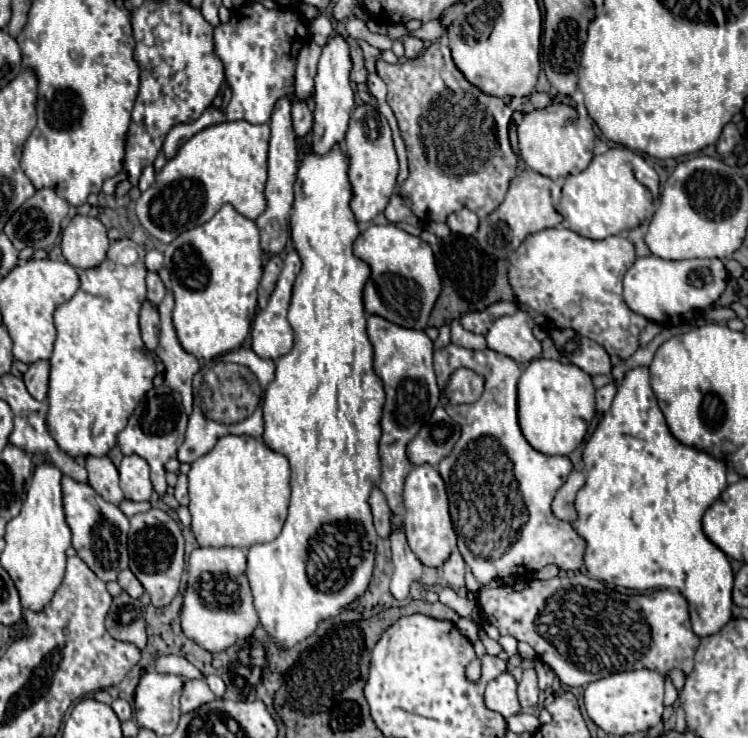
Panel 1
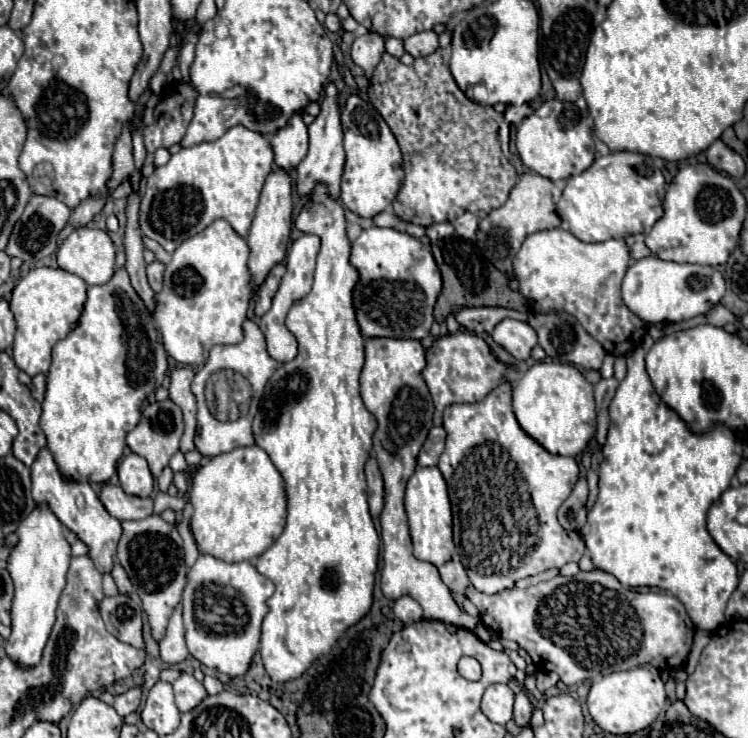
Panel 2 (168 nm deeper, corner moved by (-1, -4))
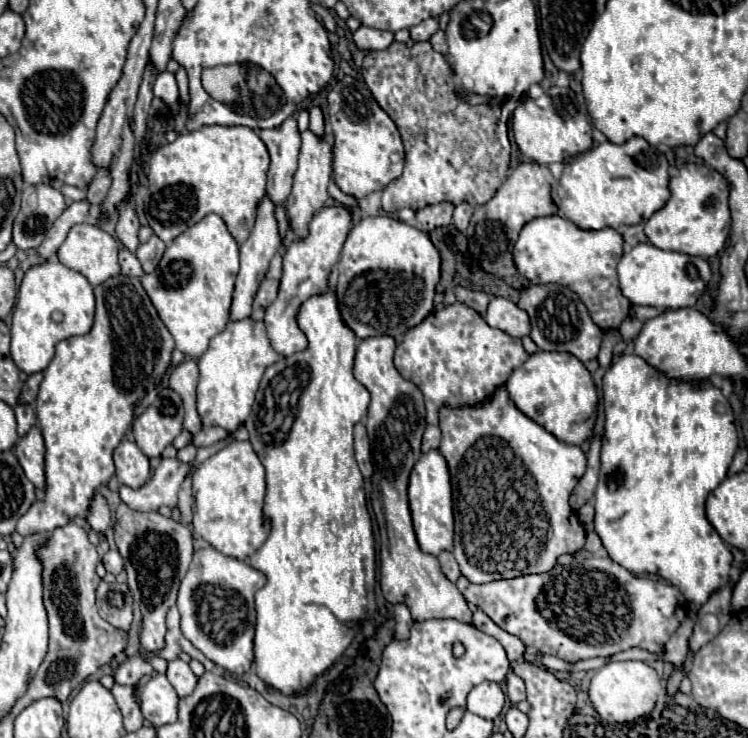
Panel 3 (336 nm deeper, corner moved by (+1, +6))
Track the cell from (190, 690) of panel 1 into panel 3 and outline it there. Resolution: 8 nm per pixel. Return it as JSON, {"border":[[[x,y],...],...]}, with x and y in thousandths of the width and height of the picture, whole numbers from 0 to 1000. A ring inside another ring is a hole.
{"border":[[[231,893],[223,898],[223,920],[229,923],[229,928],[234,931],[237,942],[239,944],[250,944],[255,942],[255,936],[261,934],[263,928],[263,917],[261,912],[255,909],[255,904],[242,896],[242,893]]]}

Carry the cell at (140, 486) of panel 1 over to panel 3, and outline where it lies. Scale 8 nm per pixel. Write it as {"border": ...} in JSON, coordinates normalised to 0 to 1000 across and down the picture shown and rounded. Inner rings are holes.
{"border":[[[164,595],[151,614],[151,625],[156,633],[156,649],[162,657],[170,657],[175,663],[186,663],[197,654],[199,622],[178,598]]]}

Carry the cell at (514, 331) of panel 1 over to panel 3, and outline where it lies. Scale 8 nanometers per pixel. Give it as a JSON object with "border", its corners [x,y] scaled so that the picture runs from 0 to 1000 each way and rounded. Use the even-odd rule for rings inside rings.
{"border":[[[659,402],[654,408],[648,435],[651,435],[651,440],[670,446],[686,457],[702,457],[710,449],[705,424],[675,402]]]}

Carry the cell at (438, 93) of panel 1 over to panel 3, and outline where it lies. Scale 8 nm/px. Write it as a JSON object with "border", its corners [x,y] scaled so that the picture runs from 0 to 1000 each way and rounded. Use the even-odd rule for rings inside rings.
{"border":[[[525,56],[517,66],[493,69],[488,75],[485,104],[509,148],[528,164],[541,196],[541,226],[536,240],[531,240],[512,256],[512,286],[528,289],[539,280],[557,286],[568,278],[592,272],[600,272],[606,278],[627,275],[632,280],[643,280],[662,264],[667,251],[678,243],[680,232],[680,194],[675,188],[678,183],[667,180],[670,148],[656,142],[624,142],[611,134],[606,99],[590,72],[584,72],[571,56],[555,58],[552,64]]]}

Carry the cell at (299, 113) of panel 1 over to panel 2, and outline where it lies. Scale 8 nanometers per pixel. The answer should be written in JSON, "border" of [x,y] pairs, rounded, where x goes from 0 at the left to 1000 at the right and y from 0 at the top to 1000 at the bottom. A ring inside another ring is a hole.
{"border":[[[394,153],[386,167],[362,186],[362,194],[370,226],[381,226],[381,232],[397,226],[397,221],[402,221],[402,215],[410,210],[413,196],[410,169],[405,167],[402,153]]]}

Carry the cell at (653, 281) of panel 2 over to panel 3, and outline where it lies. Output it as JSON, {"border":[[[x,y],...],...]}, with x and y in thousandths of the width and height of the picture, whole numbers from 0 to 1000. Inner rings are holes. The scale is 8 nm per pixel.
{"border":[[[854,329],[844,340],[833,343],[825,359],[825,370],[830,394],[846,413],[868,413],[884,419],[926,416],[951,375],[948,356],[940,348],[924,348],[905,340],[886,340],[873,335],[870,329]]]}

